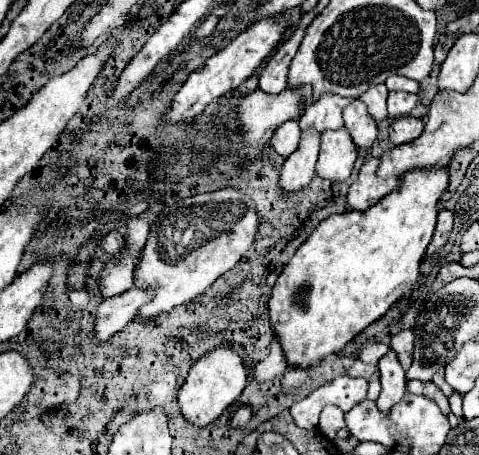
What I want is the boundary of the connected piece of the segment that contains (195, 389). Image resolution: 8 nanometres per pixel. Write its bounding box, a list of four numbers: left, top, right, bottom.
[178,343,246,427]

